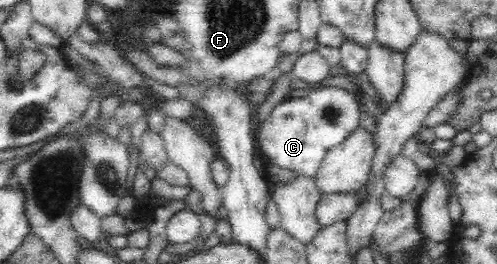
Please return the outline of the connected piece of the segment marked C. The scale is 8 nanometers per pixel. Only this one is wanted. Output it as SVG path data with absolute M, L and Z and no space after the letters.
M325 86L317 90L310 90L305 98L288 97L285 101L277 104L273 112L267 116L267 120L255 123L255 135L257 151L263 152L270 163L292 170L299 177L314 179L318 176L318 170L321 168L322 160L325 155L336 144L353 132L355 128L360 127L359 104L353 94L333 86Z

